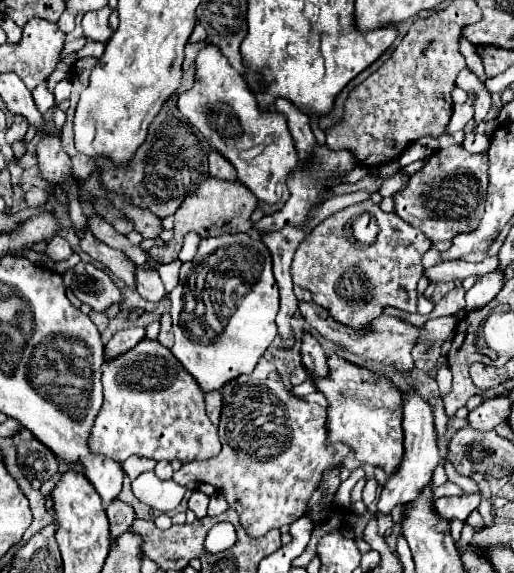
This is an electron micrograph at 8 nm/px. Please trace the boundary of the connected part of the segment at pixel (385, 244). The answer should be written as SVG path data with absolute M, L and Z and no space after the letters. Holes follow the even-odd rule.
M362 201L350 205L316 225L310 235L298 245L292 261L292 281L312 293L312 301L328 311L328 315L350 327L364 329L382 315L384 307L398 307L408 313L416 313L418 295L416 283L422 277L422 255L432 243L422 231L402 223L396 213L384 213L376 203ZM360 213L374 215L380 233L378 241L370 247L358 247L350 243L350 225Z

